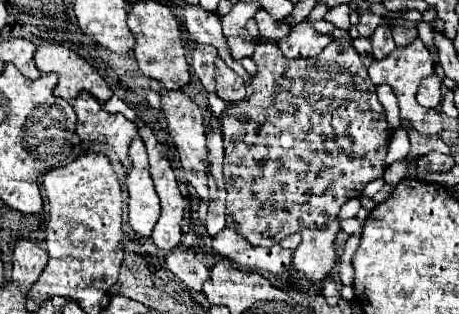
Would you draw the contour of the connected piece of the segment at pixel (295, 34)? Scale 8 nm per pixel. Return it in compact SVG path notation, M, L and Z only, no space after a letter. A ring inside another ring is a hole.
M303 21L291 27L289 37L285 41L279 41L279 47L285 57L297 59L297 57L315 57L321 53L331 41L335 41L333 35L321 35L313 29L311 23Z

